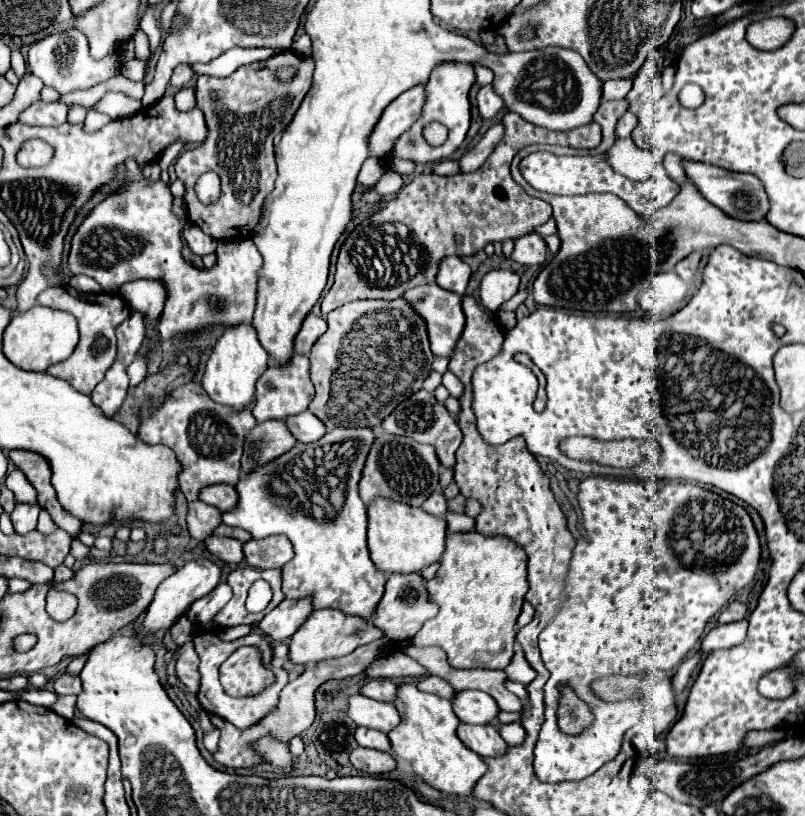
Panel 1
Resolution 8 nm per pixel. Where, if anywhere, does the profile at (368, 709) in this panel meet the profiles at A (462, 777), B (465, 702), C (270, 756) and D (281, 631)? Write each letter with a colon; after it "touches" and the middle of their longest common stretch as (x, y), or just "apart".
A: touches (399, 716)
B: apart
C: apart
D: apart

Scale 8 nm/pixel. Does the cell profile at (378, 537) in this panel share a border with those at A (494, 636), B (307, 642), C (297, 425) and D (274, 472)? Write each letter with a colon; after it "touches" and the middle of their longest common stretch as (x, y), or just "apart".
A: touches (444, 547)
B: apart
C: apart
D: touches (368, 547)

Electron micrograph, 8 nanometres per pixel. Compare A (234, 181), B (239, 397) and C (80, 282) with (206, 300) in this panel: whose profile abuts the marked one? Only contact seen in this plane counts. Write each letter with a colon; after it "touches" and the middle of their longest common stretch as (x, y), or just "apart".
A: touches (233, 238)
B: touches (238, 324)
C: touches (90, 277)

